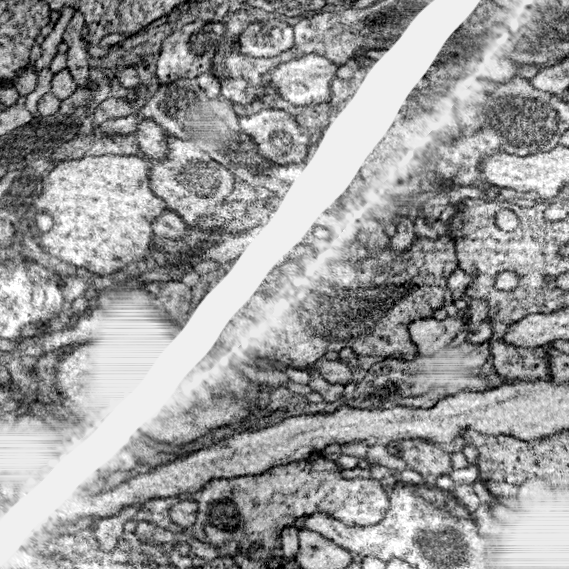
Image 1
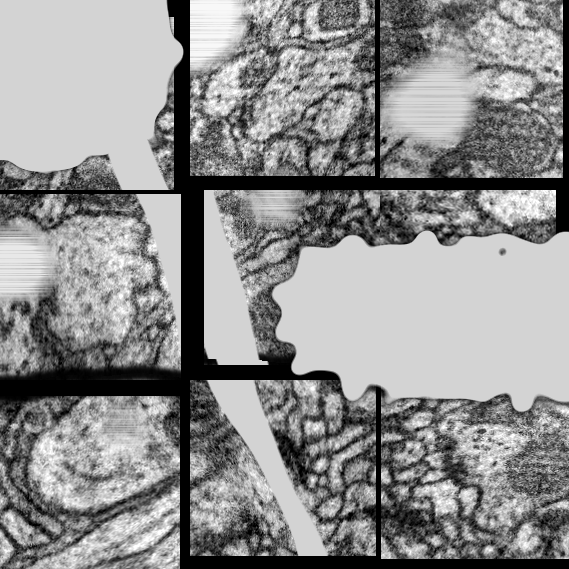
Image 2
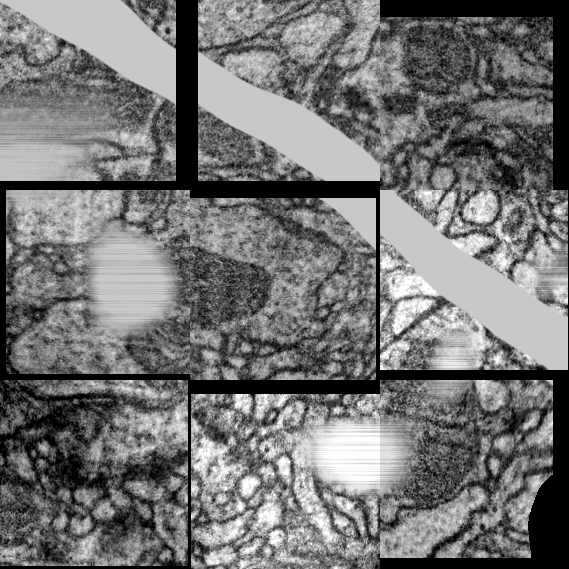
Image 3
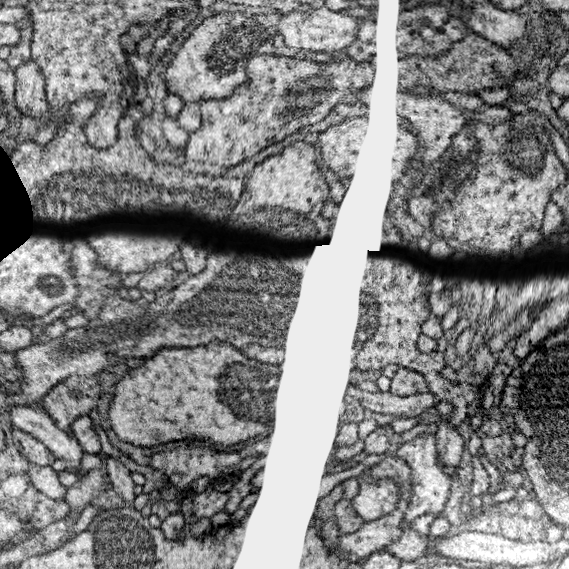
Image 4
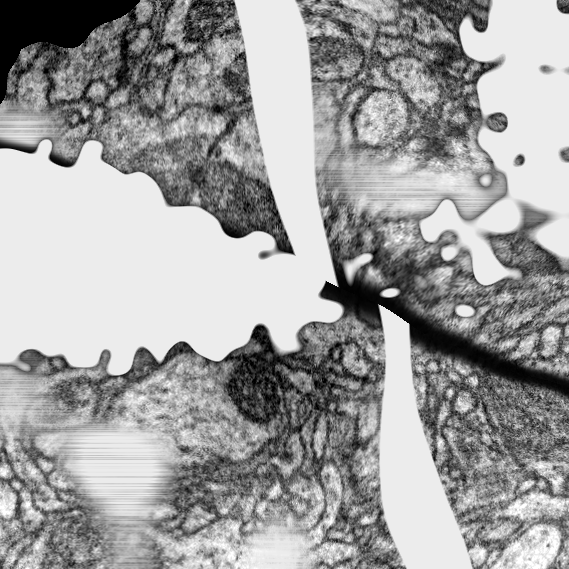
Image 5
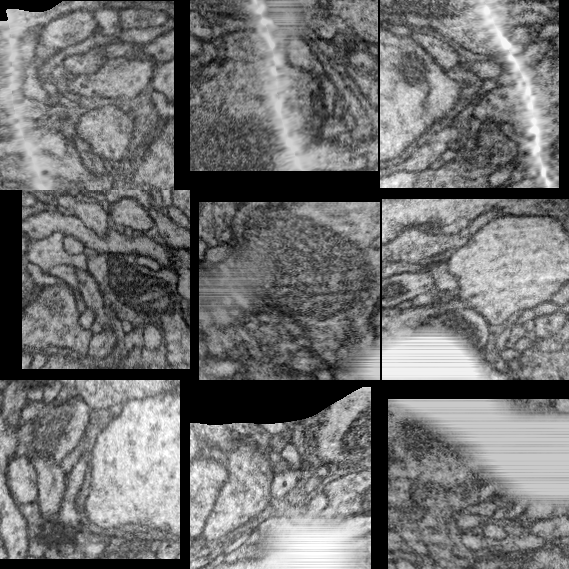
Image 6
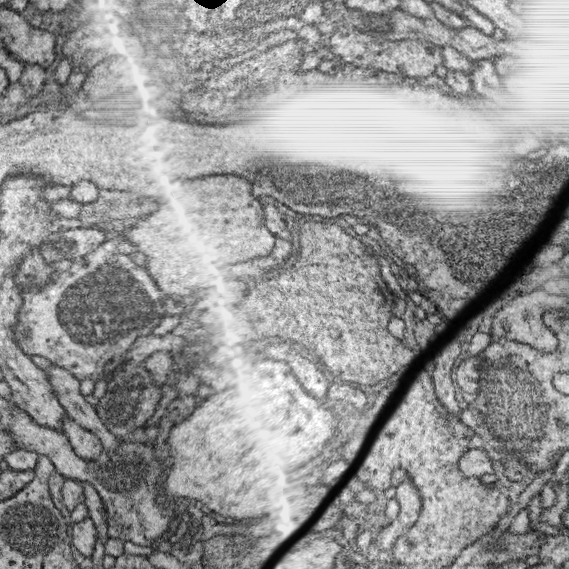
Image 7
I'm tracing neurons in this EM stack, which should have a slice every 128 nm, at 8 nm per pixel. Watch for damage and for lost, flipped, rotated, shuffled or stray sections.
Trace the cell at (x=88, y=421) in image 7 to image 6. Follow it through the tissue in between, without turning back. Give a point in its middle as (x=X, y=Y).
(x=53, y=485)

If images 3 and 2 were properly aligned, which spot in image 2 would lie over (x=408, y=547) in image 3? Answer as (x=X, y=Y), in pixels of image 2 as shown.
(x=522, y=547)

